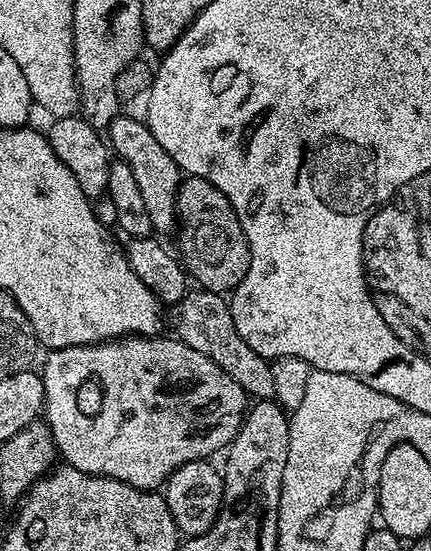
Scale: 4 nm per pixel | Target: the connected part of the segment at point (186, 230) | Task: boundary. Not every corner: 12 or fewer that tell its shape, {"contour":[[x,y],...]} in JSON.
{"contour":[[187,175],[178,258],[204,291],[230,293],[251,264],[229,197]]}

